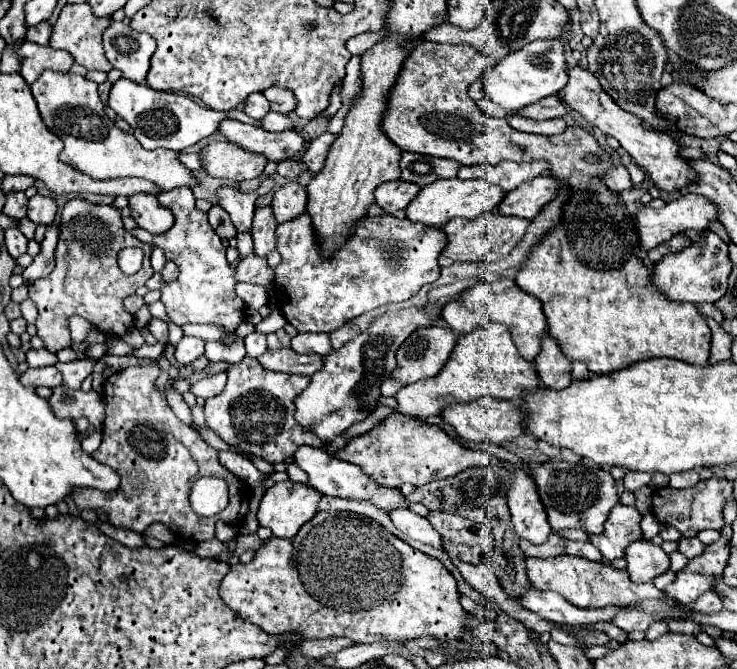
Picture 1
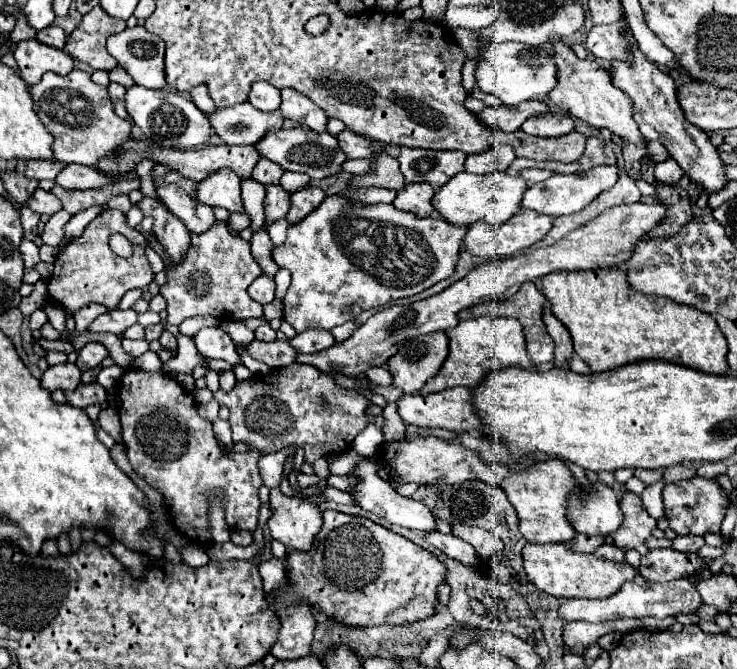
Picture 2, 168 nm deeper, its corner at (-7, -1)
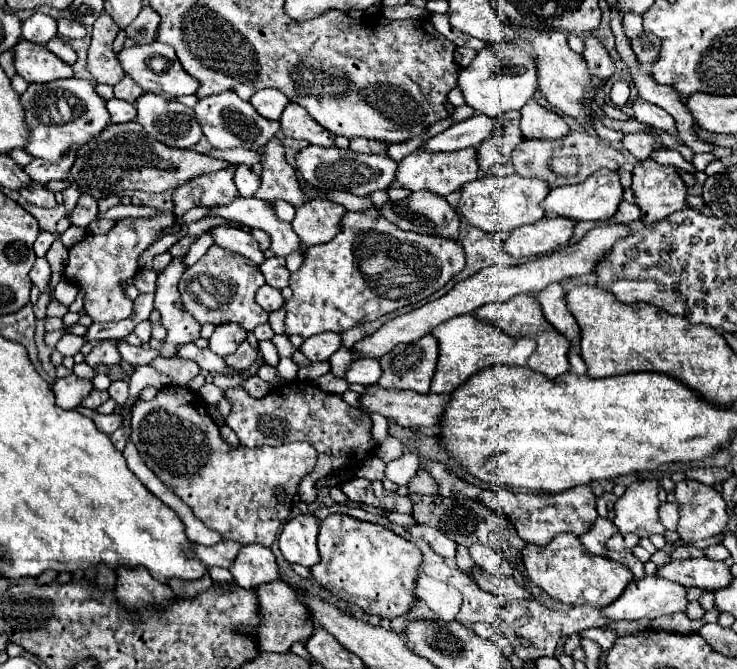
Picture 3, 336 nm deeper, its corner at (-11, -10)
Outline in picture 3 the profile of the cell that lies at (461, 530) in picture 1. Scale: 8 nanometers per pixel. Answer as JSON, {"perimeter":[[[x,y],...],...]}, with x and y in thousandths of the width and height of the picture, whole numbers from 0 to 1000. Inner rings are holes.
{"perimeter":[[[645,813],[636,819],[639,834],[647,840],[647,846],[653,846],[655,852],[661,852],[669,861],[693,861],[696,852],[688,843],[685,834],[680,834],[672,822],[666,822],[664,816],[655,813]]]}

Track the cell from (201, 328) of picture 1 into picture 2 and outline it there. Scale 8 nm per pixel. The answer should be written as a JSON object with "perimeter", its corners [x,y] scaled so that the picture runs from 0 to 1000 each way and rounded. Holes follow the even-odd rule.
{"perimeter":[[[303,480],[297,489],[300,489],[322,516],[335,516],[335,513],[341,513],[341,510],[346,507],[343,495],[338,495],[338,492],[330,486],[330,480]]]}

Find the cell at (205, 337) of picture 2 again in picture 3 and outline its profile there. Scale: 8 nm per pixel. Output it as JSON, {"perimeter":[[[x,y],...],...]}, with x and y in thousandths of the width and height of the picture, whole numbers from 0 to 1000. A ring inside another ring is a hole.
{"perimeter":[[[300,484],[300,487],[292,487],[292,496],[284,505],[284,520],[297,532],[308,532],[308,526],[319,526],[319,520],[330,508],[335,508],[335,496],[330,493],[330,487]]]}

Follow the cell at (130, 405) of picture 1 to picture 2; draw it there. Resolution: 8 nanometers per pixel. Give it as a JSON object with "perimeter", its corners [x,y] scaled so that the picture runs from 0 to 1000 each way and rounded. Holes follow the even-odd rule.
{"perimeter":[[[175,549],[161,572],[161,623],[167,635],[167,662],[172,683],[178,689],[180,704],[199,719],[208,731],[213,731],[232,764],[235,785],[243,791],[246,800],[251,800],[259,809],[273,809],[275,815],[286,812],[286,791],[284,791],[284,749],[281,734],[286,731],[303,731],[303,761],[305,776],[313,791],[338,791],[343,794],[349,788],[351,773],[351,728],[357,725],[354,710],[349,704],[349,686],[354,677],[338,674],[338,677],[319,677],[313,683],[303,680],[297,671],[297,662],[289,650],[286,632],[273,626],[265,614],[267,602],[256,584],[246,578],[243,570],[237,570],[229,561],[221,558],[199,558],[186,549]]]}

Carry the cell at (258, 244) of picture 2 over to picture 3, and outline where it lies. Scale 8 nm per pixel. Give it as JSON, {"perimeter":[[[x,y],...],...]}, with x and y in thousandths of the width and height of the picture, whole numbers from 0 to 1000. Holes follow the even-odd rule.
{"perimeter":[[[373,383],[373,386],[362,386],[354,398],[354,407],[360,413],[360,422],[370,430],[387,430],[389,422],[392,422],[392,404],[389,404],[389,395],[387,395],[387,386],[381,383]]]}

